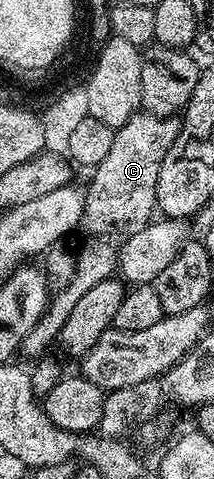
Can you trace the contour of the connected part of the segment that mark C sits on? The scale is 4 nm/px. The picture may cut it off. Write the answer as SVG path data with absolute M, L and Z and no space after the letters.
M140 110L125 125L115 128L115 140L105 156L93 169L95 175L91 185L87 185L85 194L87 204L83 210L81 232L84 239L75 251L75 276L63 291L54 292L48 302L47 312L33 325L33 333L25 337L21 348L22 354L39 357L50 343L54 344L61 333L61 325L69 318L73 305L93 285L101 285L101 281L112 278L119 265L119 251L133 237L133 233L141 233L145 225L151 222L157 211L157 173L161 173L161 161L165 161L165 153L177 141L180 120L175 117L157 117L148 111Z

